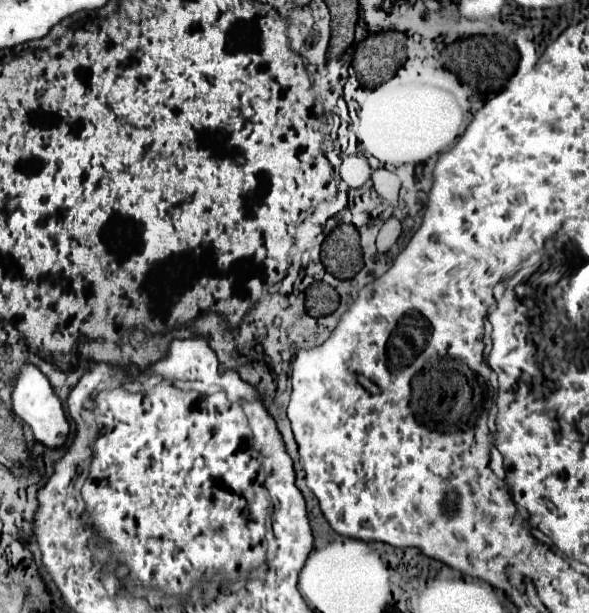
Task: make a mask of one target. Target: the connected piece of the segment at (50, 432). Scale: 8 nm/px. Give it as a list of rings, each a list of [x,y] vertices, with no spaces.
[[[23,365],[21,373],[15,381],[15,389],[13,389],[13,411],[17,413],[17,417],[21,417],[25,423],[31,425],[35,439],[45,445],[45,447],[63,447],[67,435],[69,435],[69,421],[67,415],[63,411],[63,405],[59,401],[59,397],[55,395],[53,387],[49,385],[47,377],[35,367],[35,365]]]

